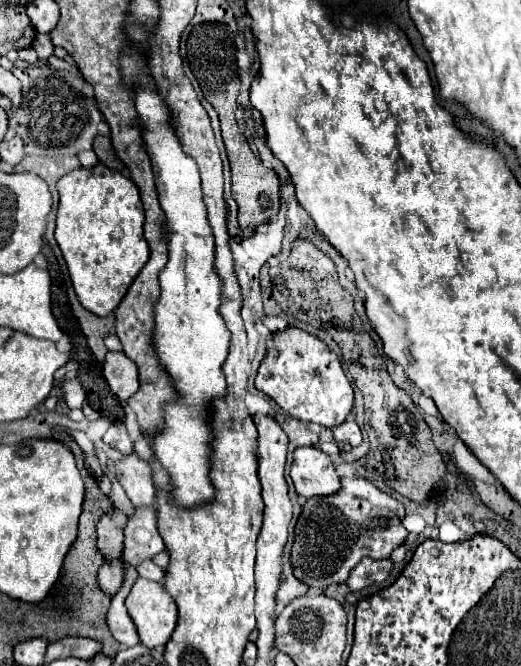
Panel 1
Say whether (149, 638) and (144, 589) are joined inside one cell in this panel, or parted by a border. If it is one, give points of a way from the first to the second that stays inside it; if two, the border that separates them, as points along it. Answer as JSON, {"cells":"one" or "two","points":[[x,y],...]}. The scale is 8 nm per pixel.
{"cells":"one","points":[[150,614]]}

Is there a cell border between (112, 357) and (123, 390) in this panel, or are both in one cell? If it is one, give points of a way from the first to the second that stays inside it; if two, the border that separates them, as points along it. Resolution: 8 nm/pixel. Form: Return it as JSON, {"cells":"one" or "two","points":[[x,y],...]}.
{"cells":"one","points":[[127,370]]}

